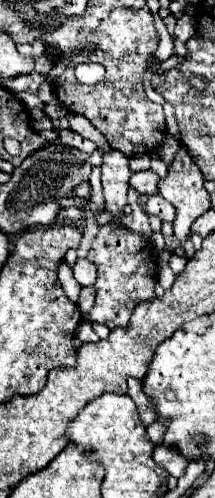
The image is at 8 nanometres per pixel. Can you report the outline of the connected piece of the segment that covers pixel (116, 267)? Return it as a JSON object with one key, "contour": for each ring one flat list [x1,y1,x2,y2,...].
{"contour":[[112,224,100,226,100,232,94,238,94,244,88,252,88,260,96,264,98,278,96,278,96,302,94,308,88,312,88,318,108,326,110,330,126,326,132,312,136,310,138,302,154,298,154,284,158,278,156,260,148,242,132,230,116,230]]}

